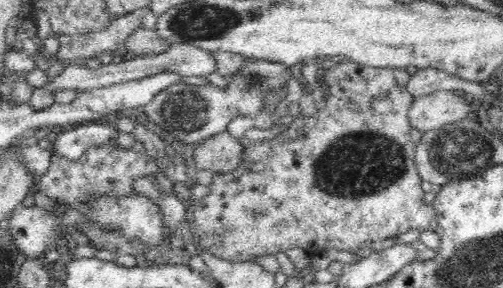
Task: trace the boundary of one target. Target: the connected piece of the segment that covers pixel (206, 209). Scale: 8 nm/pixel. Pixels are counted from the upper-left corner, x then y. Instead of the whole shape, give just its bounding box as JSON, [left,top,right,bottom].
[190,60,438,262]

